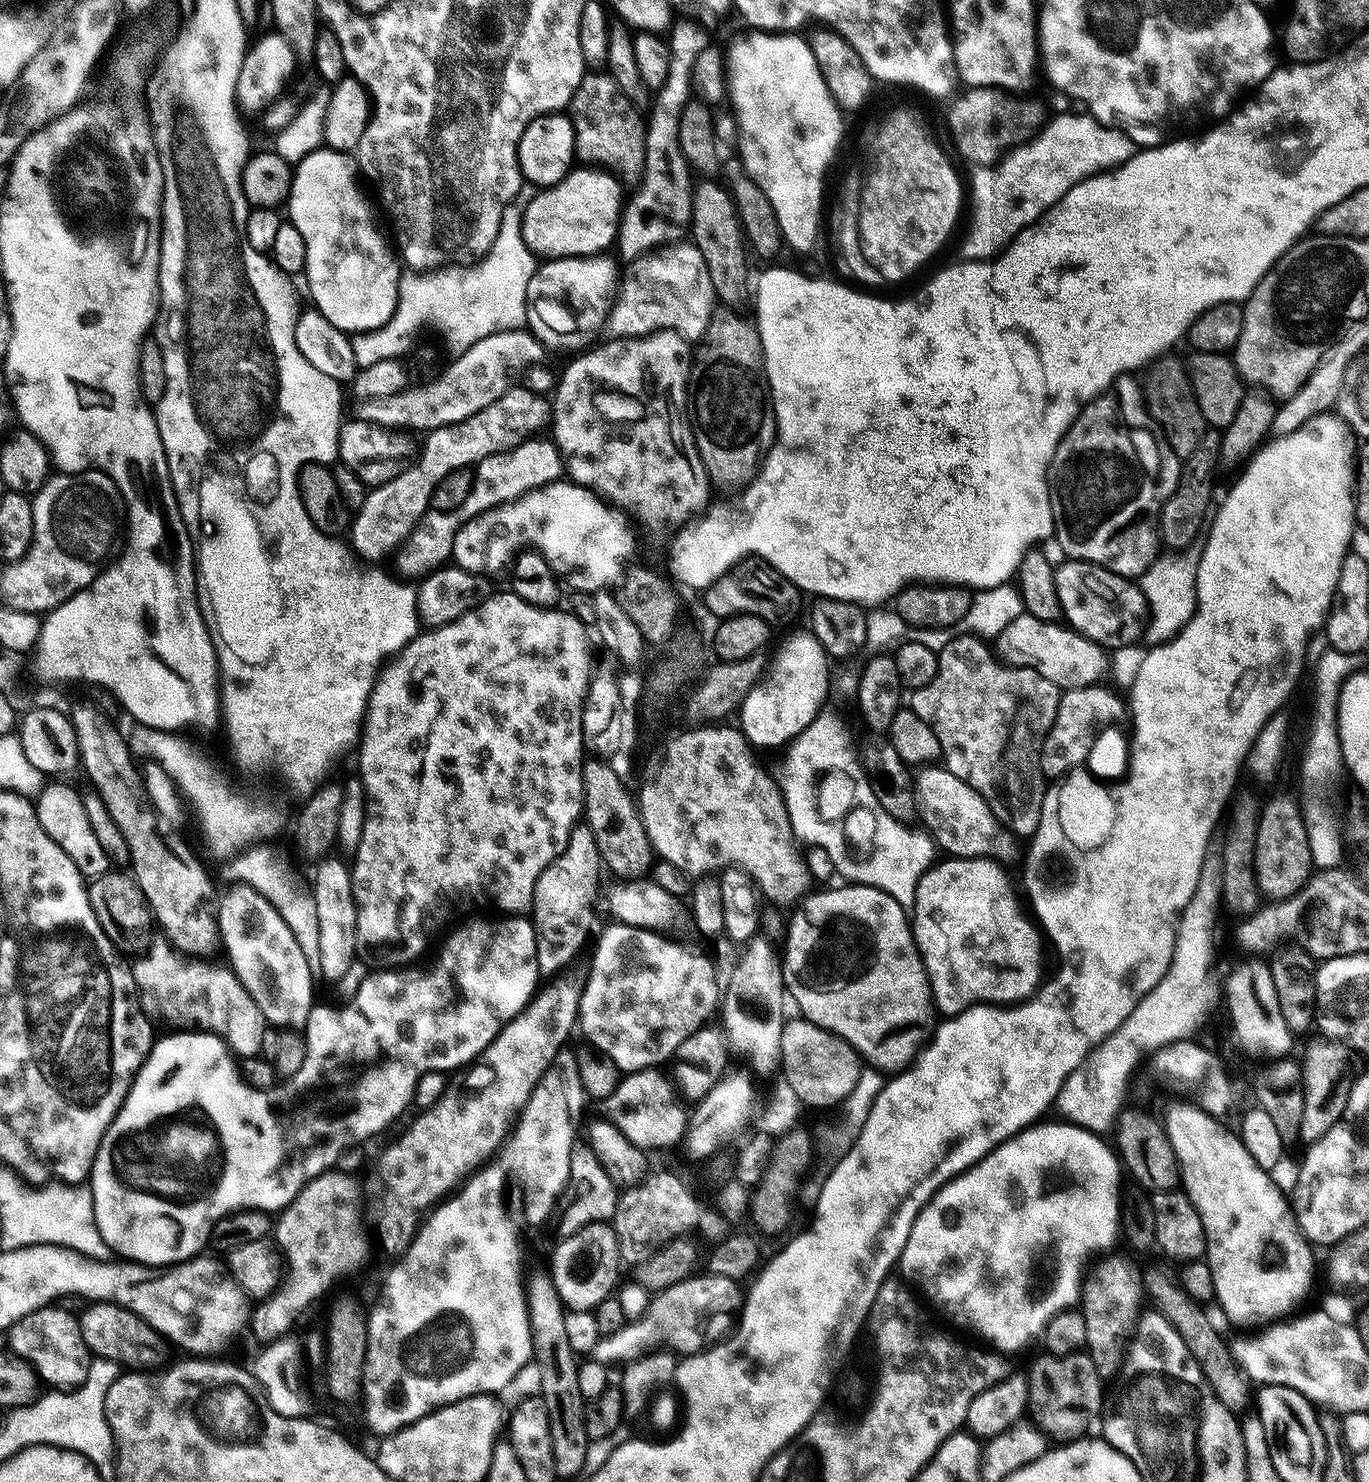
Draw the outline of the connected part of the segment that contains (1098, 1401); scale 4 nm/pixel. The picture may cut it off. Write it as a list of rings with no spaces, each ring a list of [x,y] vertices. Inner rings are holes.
[[[1081,1350],[1079,1352],[1070,1352],[1066,1354],[1065,1356],[1054,1356],[1051,1354],[1040,1354],[1040,1357],[1037,1358],[1036,1361],[1032,1364],[1032,1372],[1029,1371],[1027,1373],[1028,1378],[1028,1412],[1030,1413],[1031,1419],[1035,1421],[1039,1427],[1043,1428],[1045,1433],[1049,1437],[1055,1438],[1057,1436],[1057,1441],[1060,1442],[1071,1442],[1077,1438],[1083,1437],[1085,1435],[1084,1432],[1087,1430],[1088,1427],[1092,1424],[1092,1419],[1095,1418],[1096,1415],[1100,1412],[1100,1407],[1104,1404],[1104,1384],[1102,1381],[1100,1381],[1100,1372],[1098,1369],[1097,1361],[1092,1360],[1088,1357],[1087,1351]]]

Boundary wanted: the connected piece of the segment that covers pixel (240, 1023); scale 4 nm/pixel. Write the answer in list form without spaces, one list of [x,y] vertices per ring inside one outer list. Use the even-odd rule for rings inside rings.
[[[149,943],[131,961],[137,989],[149,992],[156,999],[156,1008],[172,1026],[200,1029],[216,1033],[237,1057],[259,1056],[266,1021],[262,1010],[238,982],[231,967],[211,964],[196,954],[180,951],[175,944]],[[136,960],[136,961],[135,961]]]

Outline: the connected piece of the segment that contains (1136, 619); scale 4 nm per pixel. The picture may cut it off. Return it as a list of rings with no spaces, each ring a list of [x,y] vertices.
[[[1068,558],[1063,562],[1065,564],[1055,565],[1056,589],[1067,627],[1108,650],[1124,648],[1143,637],[1146,621],[1149,619],[1149,607],[1139,583],[1088,560]]]

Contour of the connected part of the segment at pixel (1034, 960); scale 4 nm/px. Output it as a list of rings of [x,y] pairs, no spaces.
[[[966,856],[963,858],[944,858],[944,861],[941,859],[939,862],[933,863],[932,867],[928,869],[927,872],[924,873],[924,876],[918,882],[918,890],[916,891],[916,901],[914,902],[914,906],[910,910],[910,923],[912,926],[912,933],[914,934],[914,938],[916,939],[916,945],[918,946],[918,950],[920,951],[920,957],[922,958],[922,962],[924,963],[924,969],[926,970],[926,974],[928,975],[928,981],[930,982],[930,986],[932,987],[932,1003],[934,1005],[935,1011],[937,1013],[945,1012],[943,1015],[945,1017],[951,1018],[953,1016],[957,1016],[958,1013],[964,1012],[967,1008],[973,1008],[976,1004],[990,1004],[993,1006],[1015,1006],[1023,1001],[1032,999],[1033,996],[1036,995],[1041,983],[1042,977],[1040,977],[1040,963],[1044,960],[1044,952],[1040,949],[1040,940],[1042,941],[1042,932],[1038,927],[1037,921],[1033,919],[1031,915],[1026,911],[1025,905],[1022,903],[1020,905],[1020,900],[1016,897],[1016,888],[1012,885],[1012,880],[1007,876],[1005,865],[987,857],[987,856]]]

